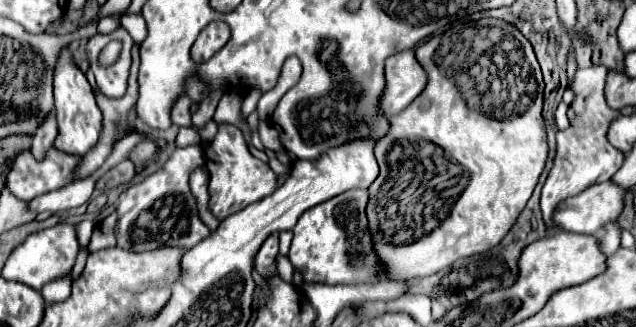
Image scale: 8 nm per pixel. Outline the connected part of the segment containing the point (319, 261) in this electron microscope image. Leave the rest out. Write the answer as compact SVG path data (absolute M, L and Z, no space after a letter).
M348 189L312 209L308 209L298 225L292 229L294 239L288 253L288 259L294 267L302 269L304 281L318 283L376 283L380 281L378 259L372 251L372 241L368 235L366 221L366 189Z

